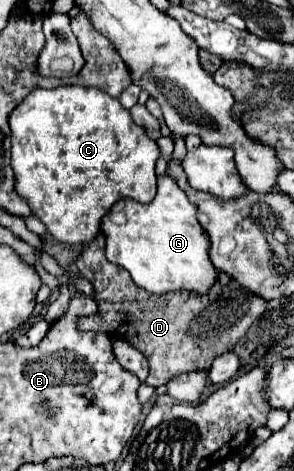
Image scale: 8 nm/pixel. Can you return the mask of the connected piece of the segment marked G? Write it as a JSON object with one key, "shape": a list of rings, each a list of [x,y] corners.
{"shape":[[[159,176],[157,178],[157,196],[149,204],[139,204],[131,198],[123,198],[115,202],[115,206],[101,218],[101,232],[105,234],[107,240],[107,260],[125,268],[133,282],[147,292],[153,294],[165,294],[173,290],[193,290],[197,294],[205,294],[211,284],[217,278],[215,266],[209,260],[209,236],[207,232],[199,226],[195,218],[197,208],[187,200],[185,192],[177,186],[177,182],[171,176]]]}

